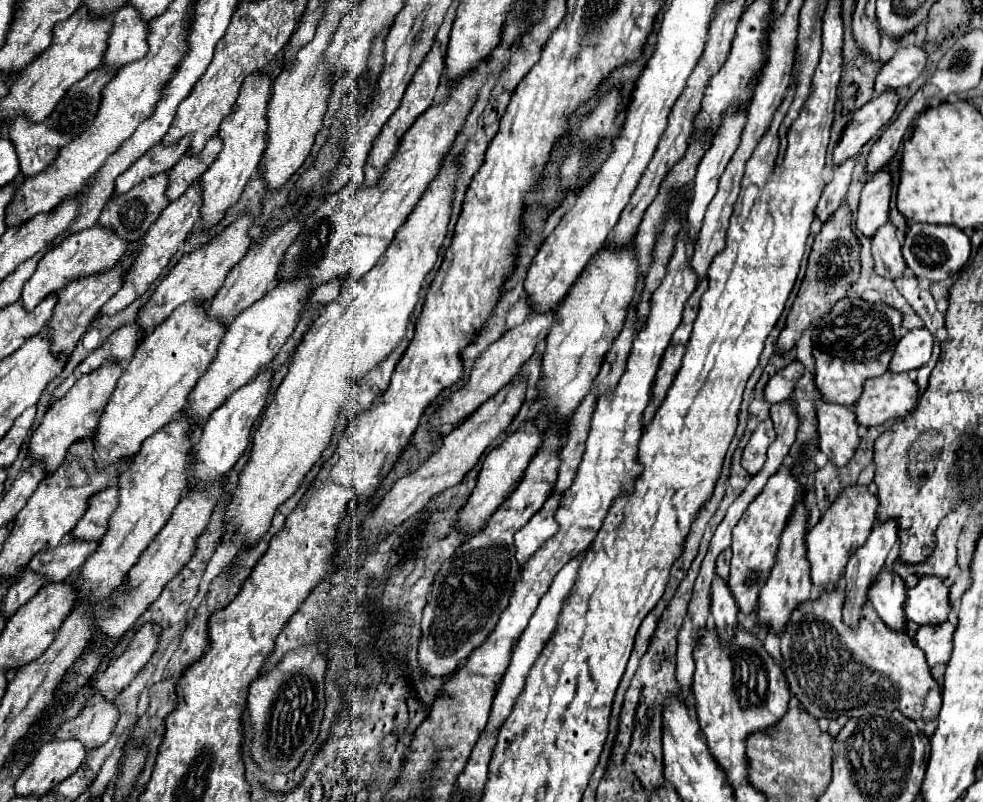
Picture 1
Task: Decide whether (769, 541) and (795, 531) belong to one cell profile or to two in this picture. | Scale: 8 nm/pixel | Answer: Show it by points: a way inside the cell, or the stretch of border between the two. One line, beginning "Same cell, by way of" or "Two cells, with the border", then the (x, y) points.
Two cells, with the border (756, 612), (758, 609), (759, 593), (765, 586), (770, 570), (775, 564), (781, 533), (785, 530), (793, 509), (802, 500)

